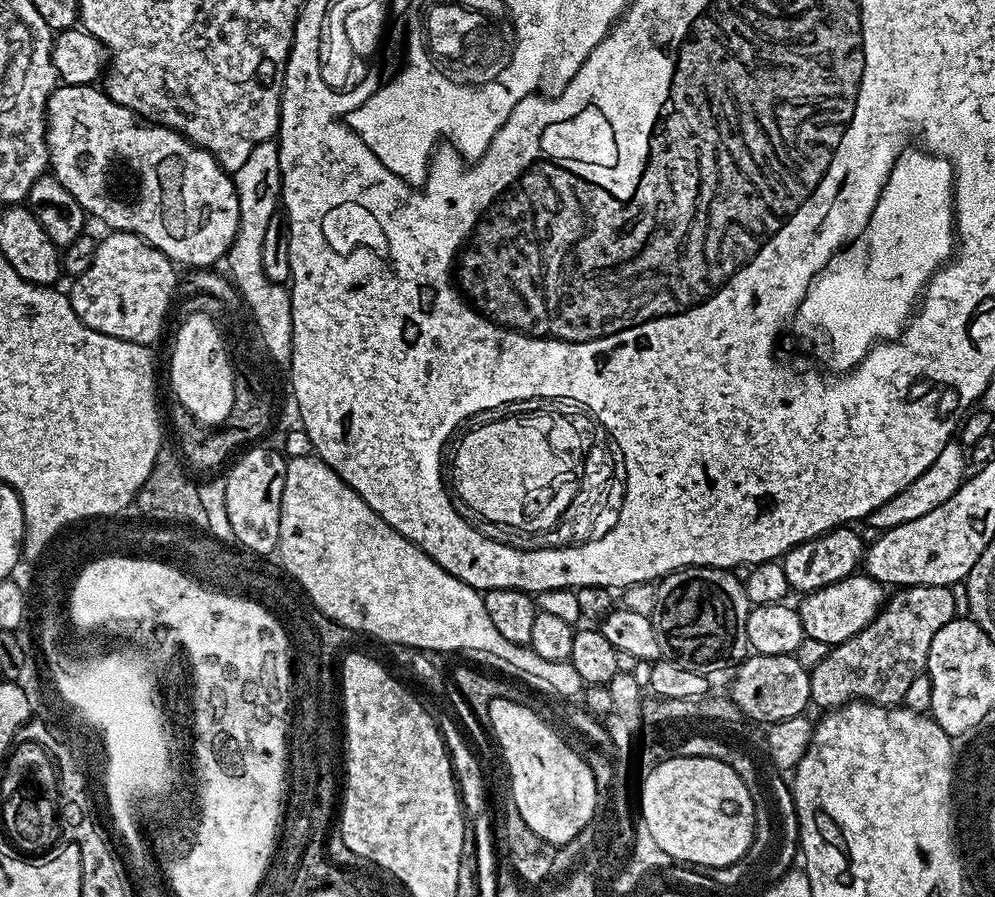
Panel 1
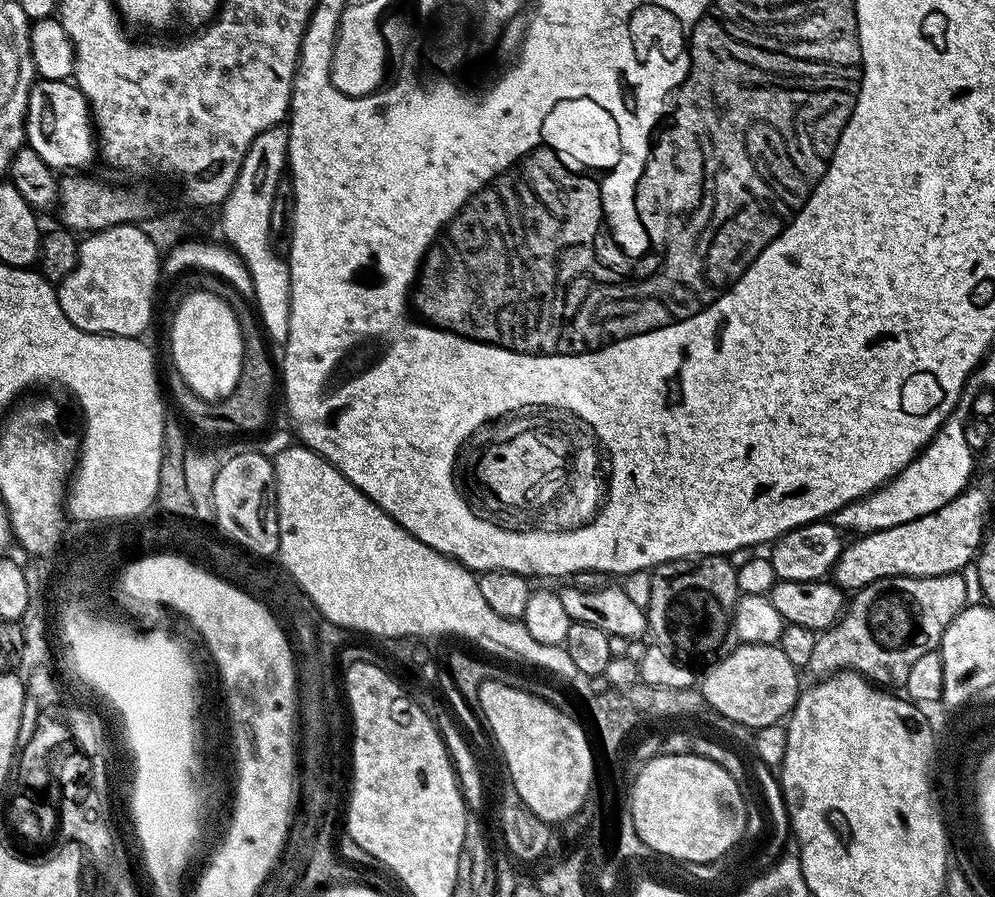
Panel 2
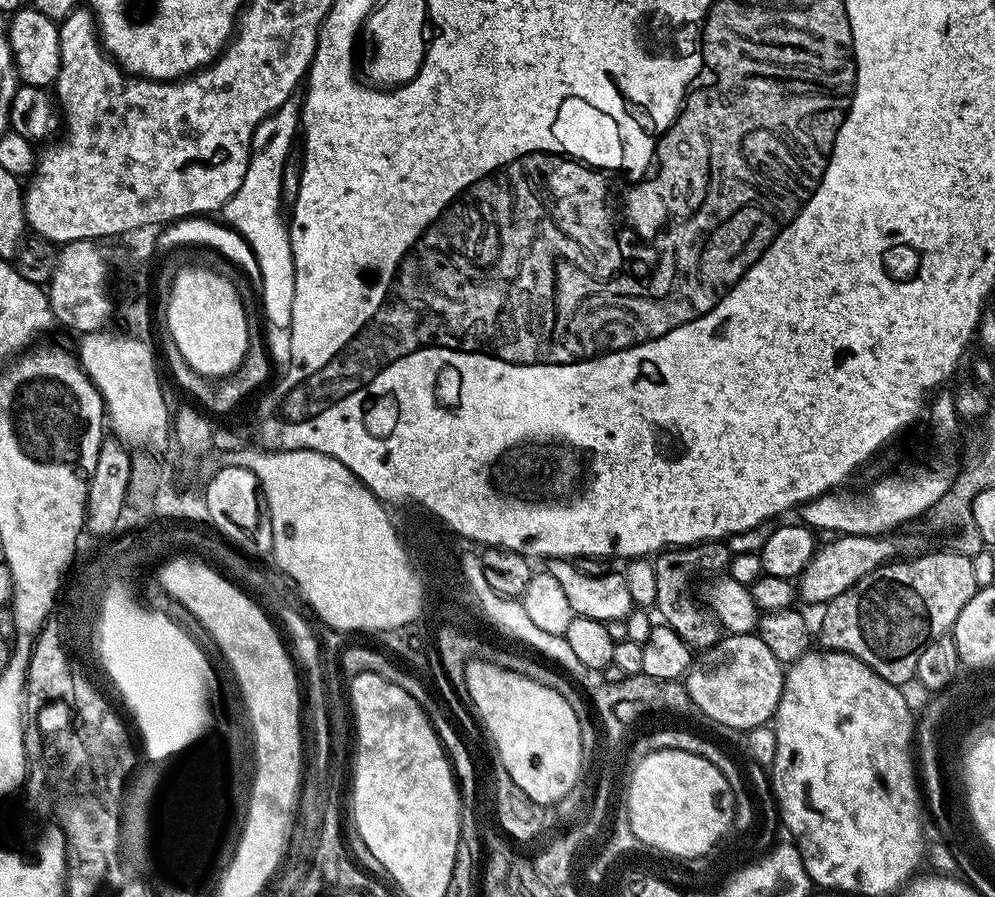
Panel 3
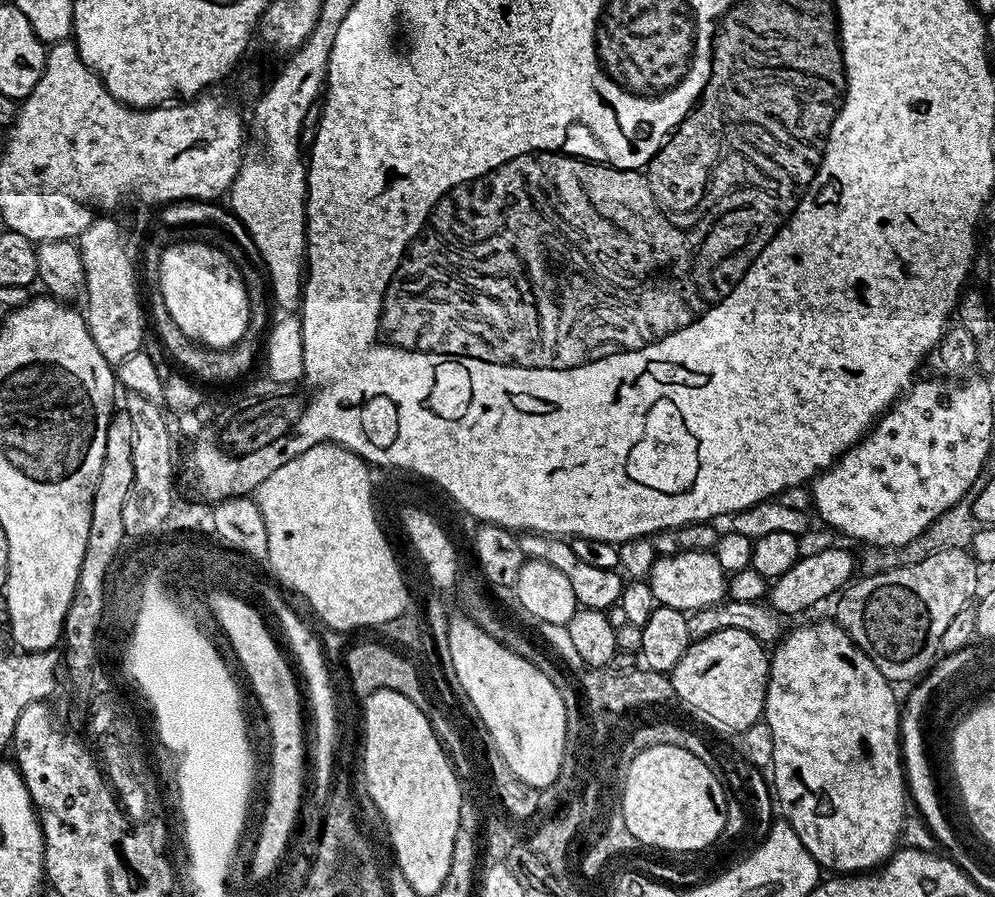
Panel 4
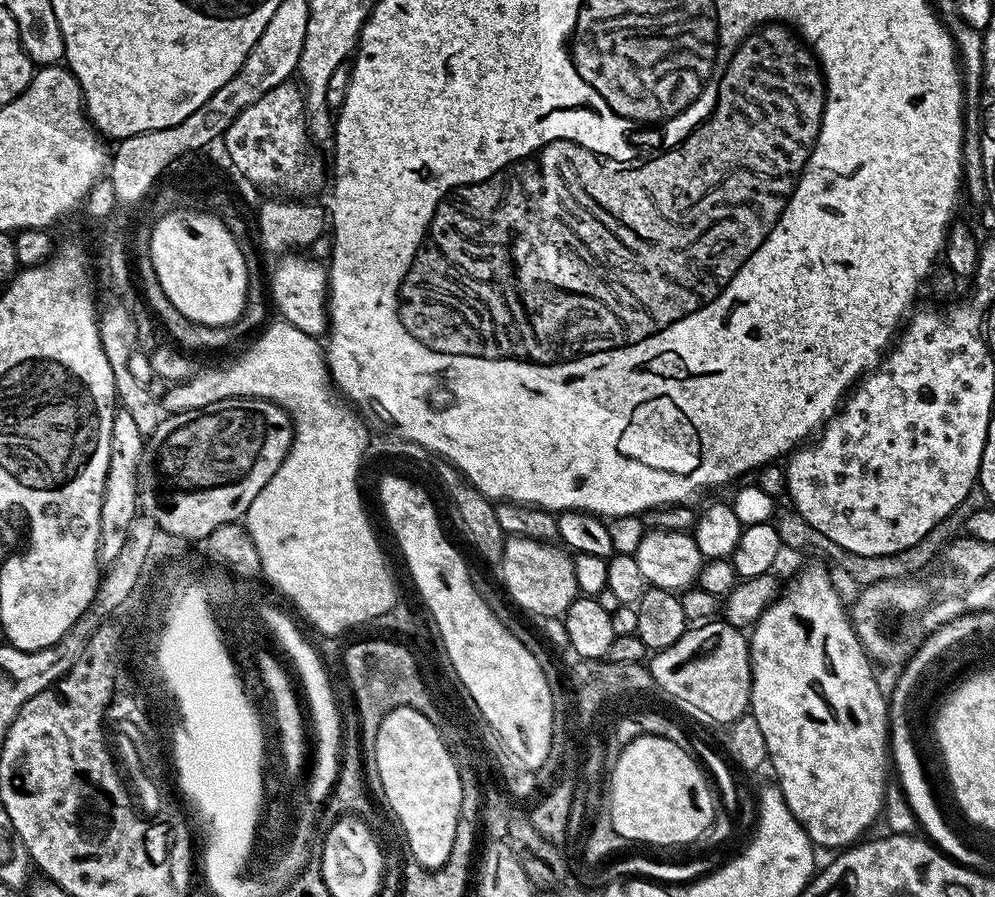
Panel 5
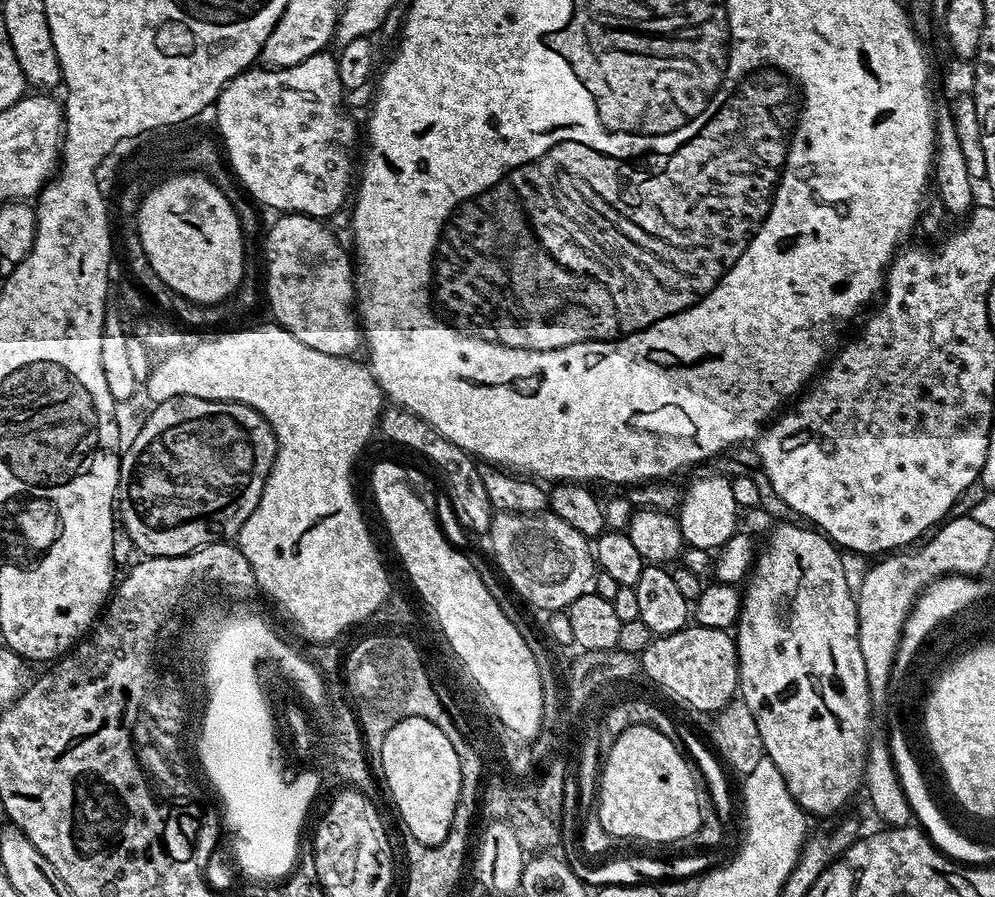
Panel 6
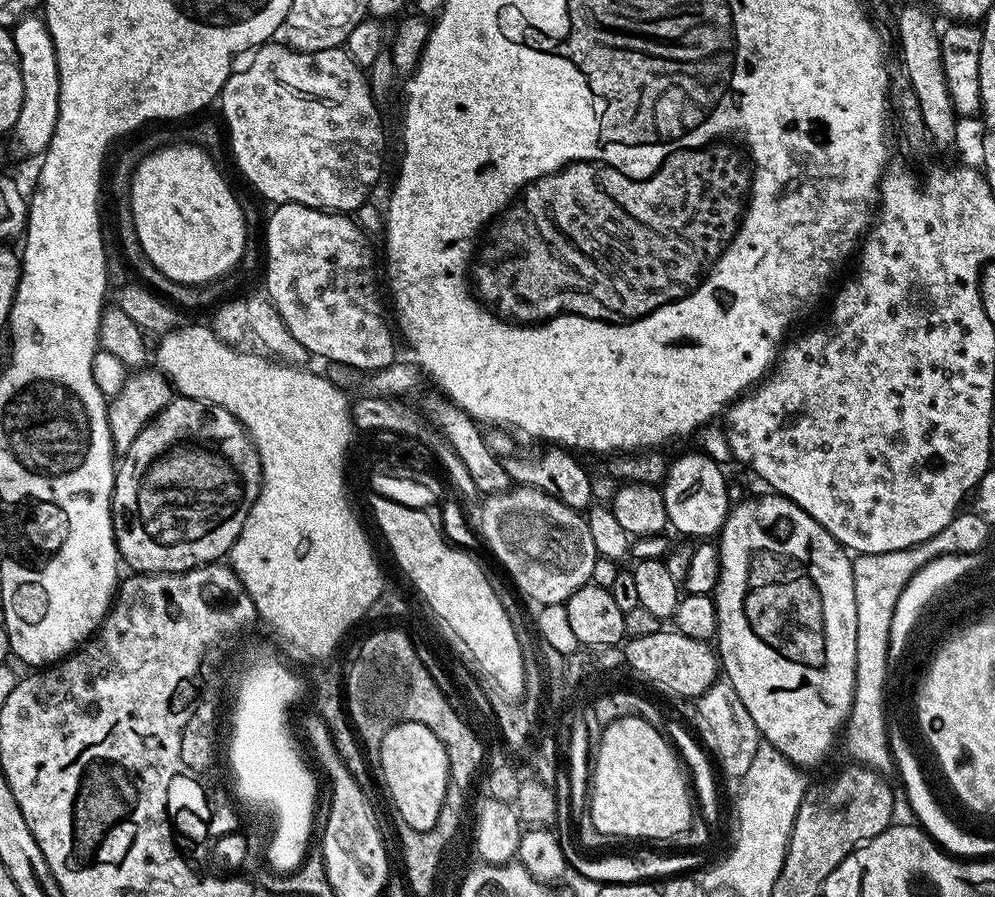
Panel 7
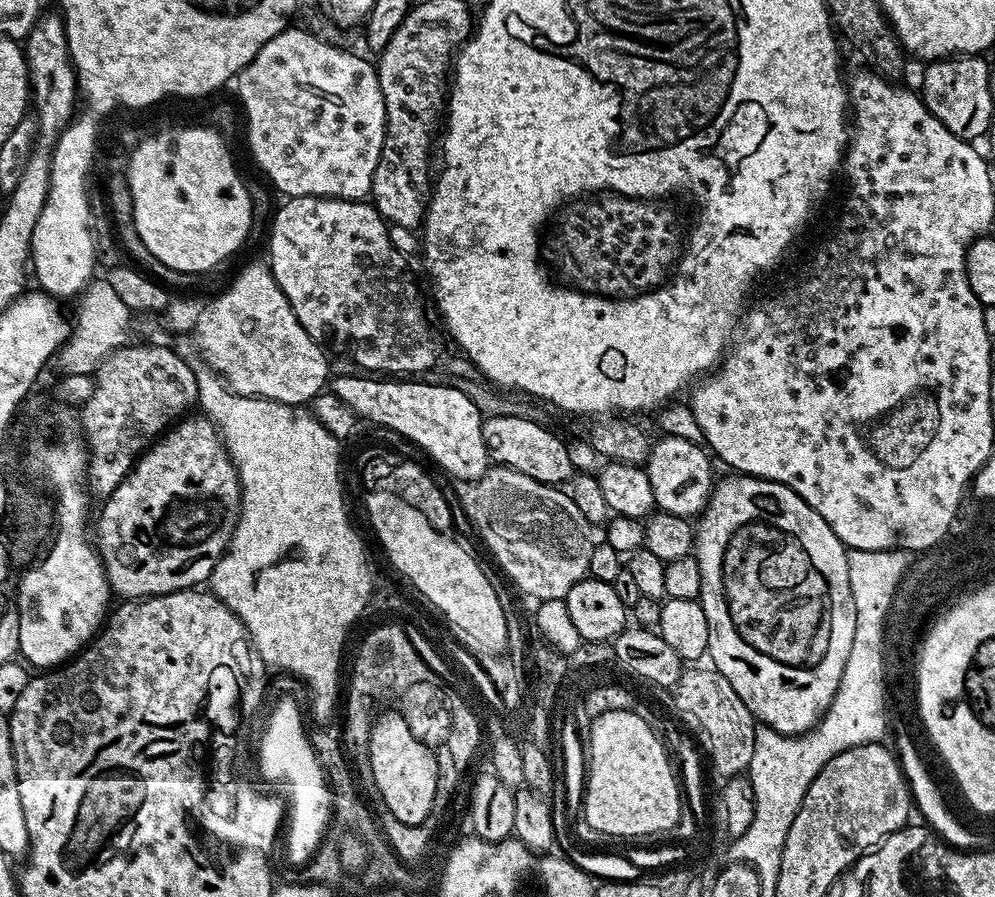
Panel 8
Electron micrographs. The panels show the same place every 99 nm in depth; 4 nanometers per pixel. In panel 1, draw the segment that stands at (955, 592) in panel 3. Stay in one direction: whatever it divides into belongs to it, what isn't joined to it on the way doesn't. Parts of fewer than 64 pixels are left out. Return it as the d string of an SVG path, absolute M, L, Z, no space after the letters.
M914 586L913 588L901 587L899 590L887 597L884 601L884 607L881 608L880 613L874 617L869 624L862 630L858 630L858 634L854 634L854 638L846 638L846 642L841 644L831 645L826 654L826 658L822 658L822 662L818 662L818 666L810 669L810 686L812 687L811 703L820 707L820 710L831 710L833 708L842 708L845 704L849 704L853 698L863 698L869 704L882 704L885 706L900 706L903 705L906 698L906 690L910 690L910 682L914 678L918 678L921 673L927 669L928 655L930 654L930 642L934 642L934 634L938 634L938 630L942 630L942 626L946 626L946 622L957 619L958 612L956 612L956 596L951 587L943 588L942 586Z

